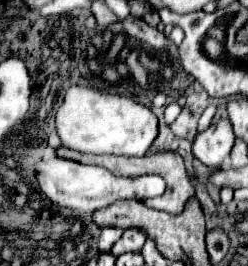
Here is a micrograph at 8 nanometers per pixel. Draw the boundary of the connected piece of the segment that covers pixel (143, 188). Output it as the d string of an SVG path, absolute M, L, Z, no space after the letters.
M51 157L35 163L33 167L35 181L39 189L59 207L77 209L79 213L91 215L95 209L101 209L103 205L109 205L117 199L145 199L145 197L157 197L165 191L165 181L159 175L143 175L137 179L119 179L111 175L107 169L99 165L85 165L71 159Z

